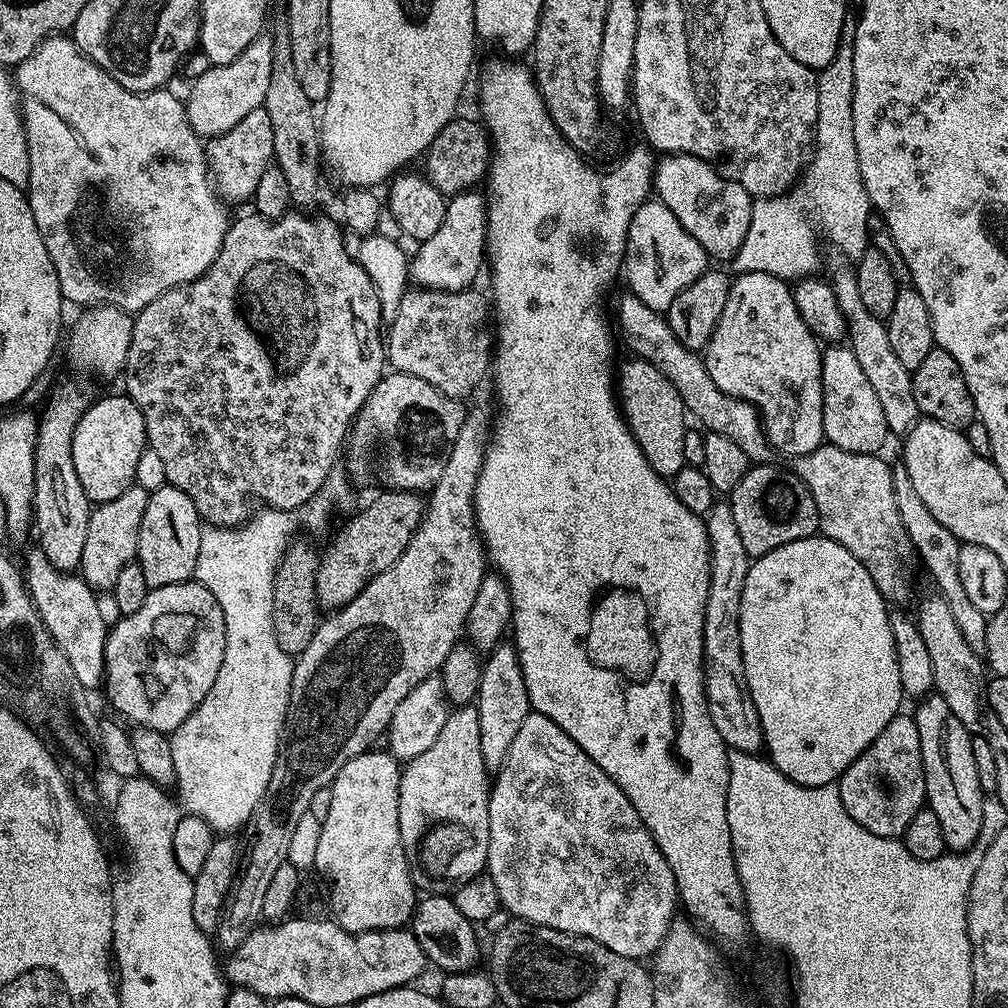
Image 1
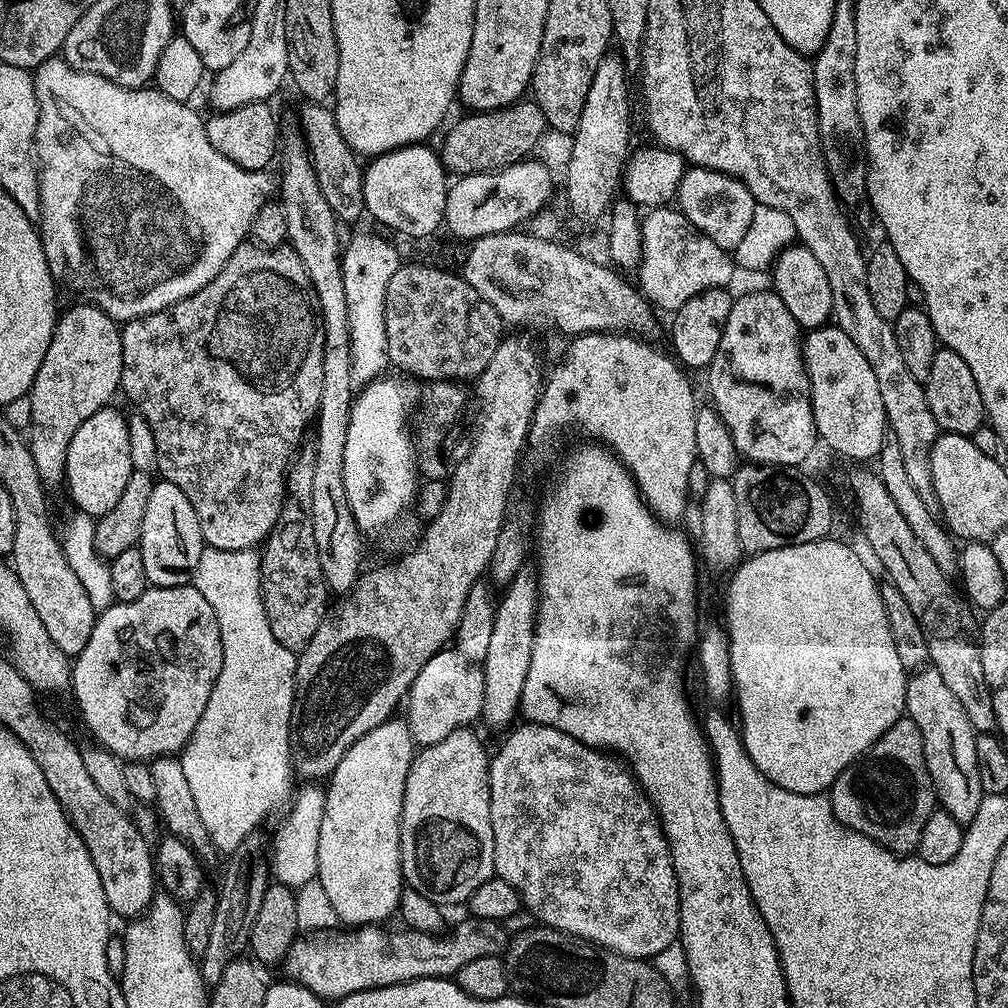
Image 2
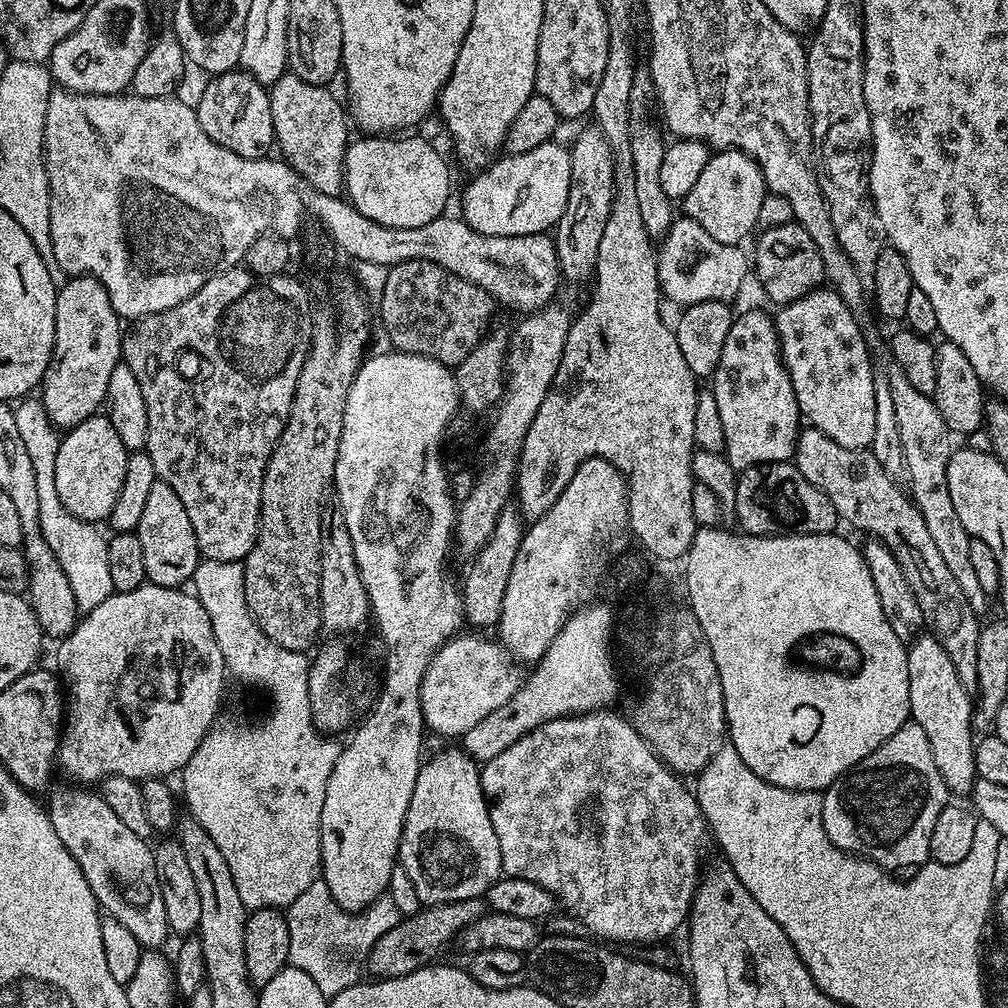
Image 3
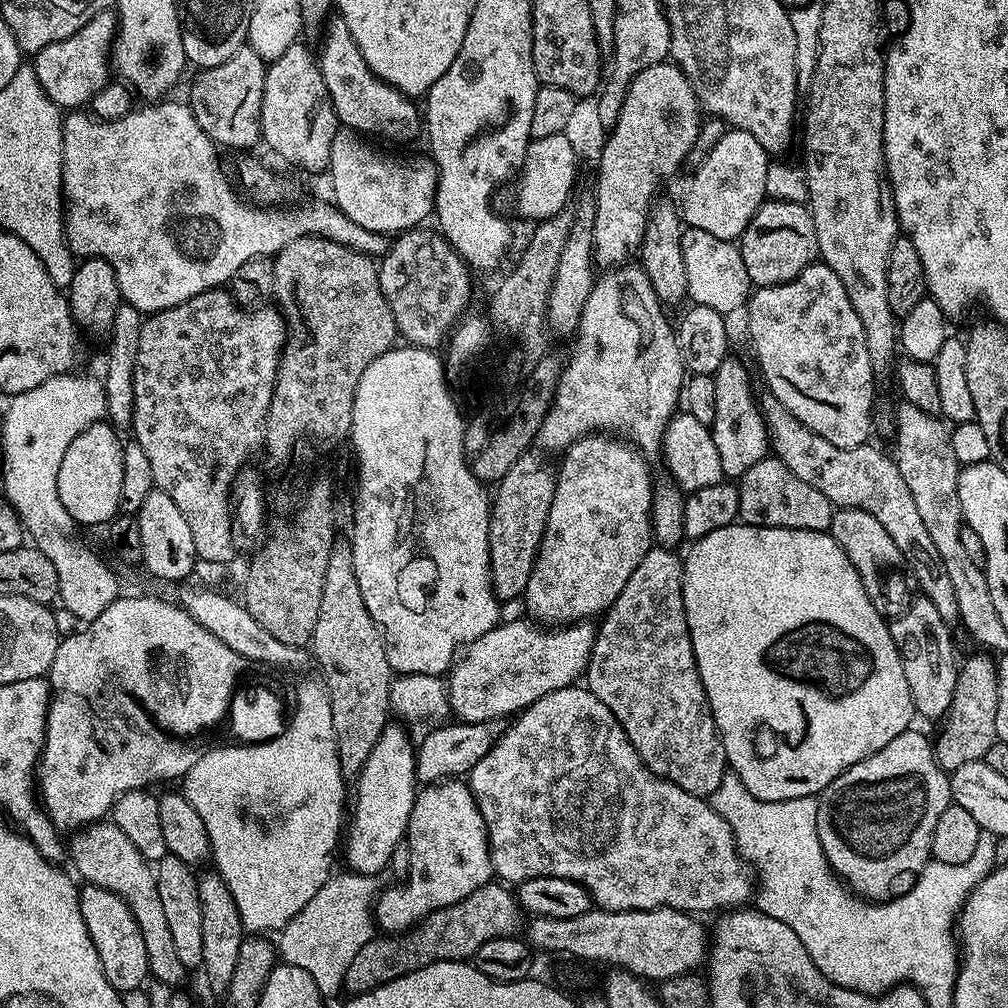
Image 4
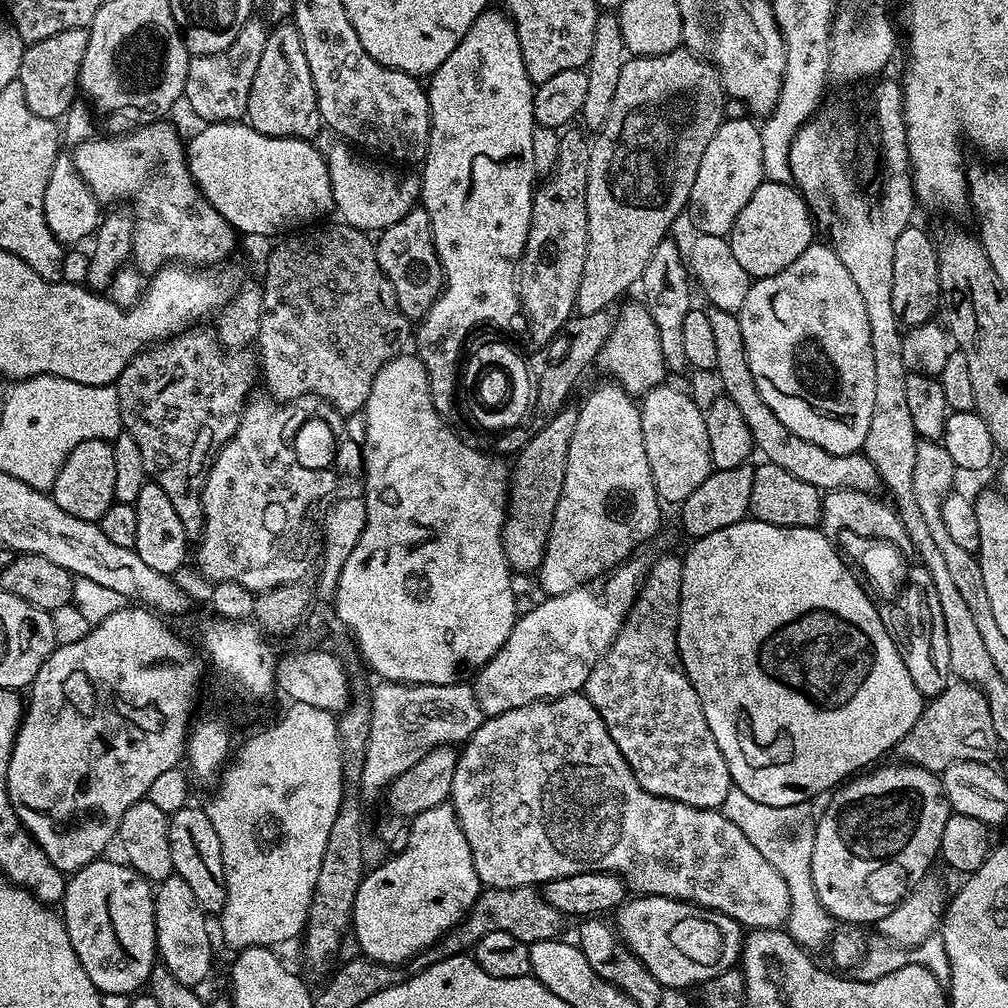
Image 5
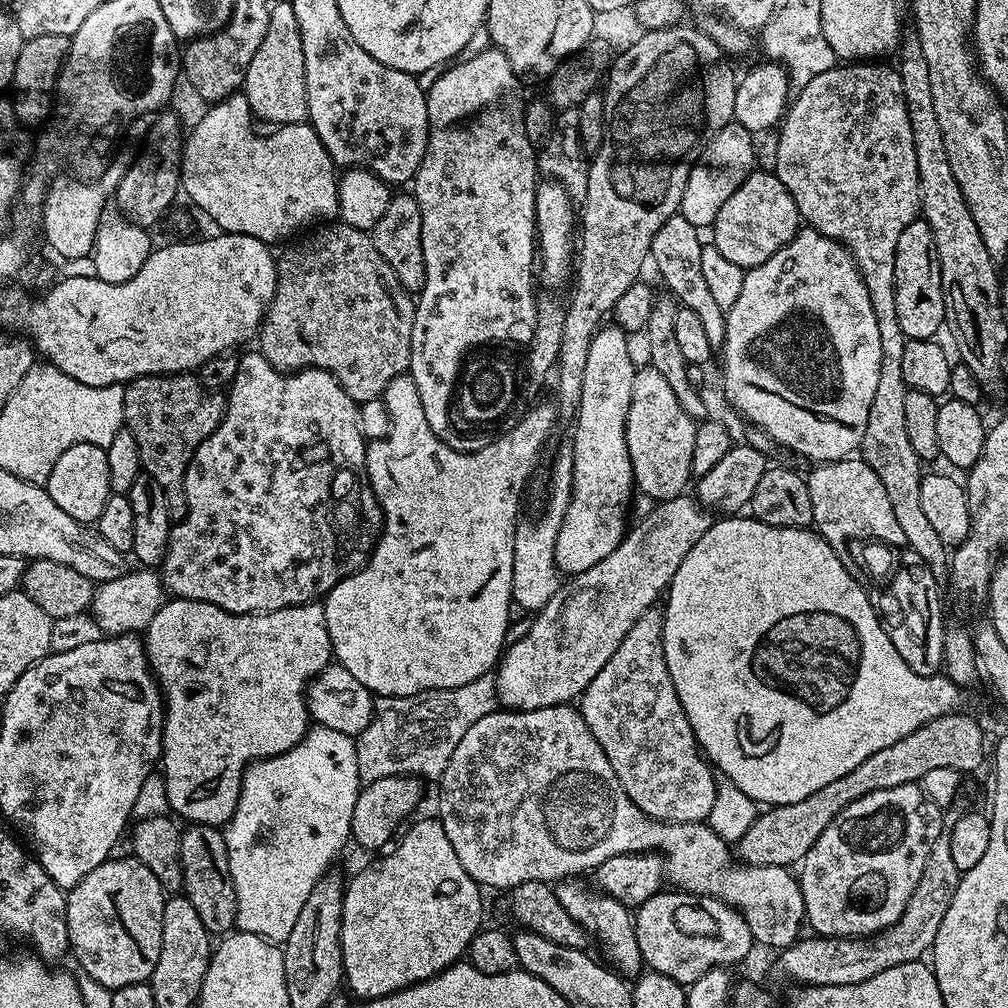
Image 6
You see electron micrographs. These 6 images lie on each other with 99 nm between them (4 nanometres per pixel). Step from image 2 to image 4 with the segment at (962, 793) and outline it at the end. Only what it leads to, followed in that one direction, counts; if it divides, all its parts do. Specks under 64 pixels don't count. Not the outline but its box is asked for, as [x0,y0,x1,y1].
[888,594,958,721]

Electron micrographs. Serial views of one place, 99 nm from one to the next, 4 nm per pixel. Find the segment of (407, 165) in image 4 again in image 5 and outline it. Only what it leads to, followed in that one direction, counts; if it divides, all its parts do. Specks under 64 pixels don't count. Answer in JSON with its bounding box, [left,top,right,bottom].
[327,142,420,234]

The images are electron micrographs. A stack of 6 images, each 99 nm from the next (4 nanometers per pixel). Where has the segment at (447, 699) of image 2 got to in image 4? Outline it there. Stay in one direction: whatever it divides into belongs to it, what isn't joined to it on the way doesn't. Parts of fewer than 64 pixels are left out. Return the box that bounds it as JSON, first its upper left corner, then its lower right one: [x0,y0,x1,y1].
[447,619,596,724]

